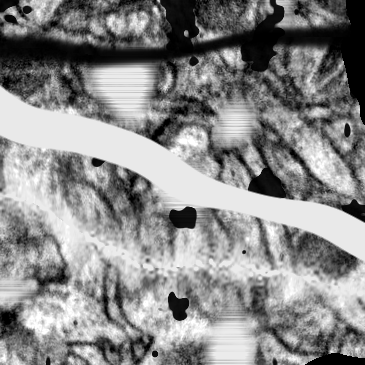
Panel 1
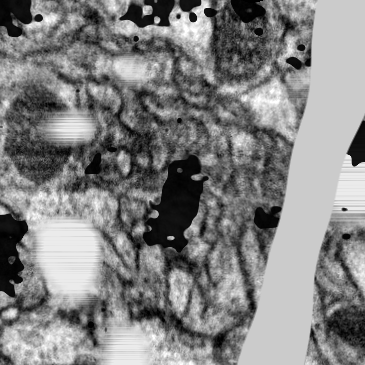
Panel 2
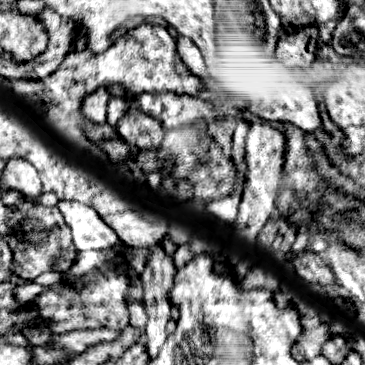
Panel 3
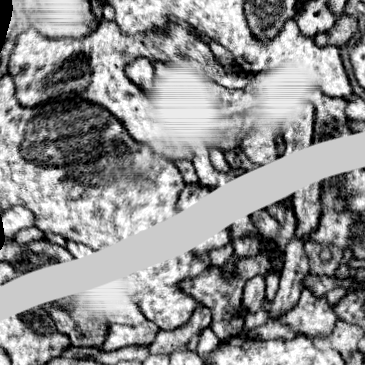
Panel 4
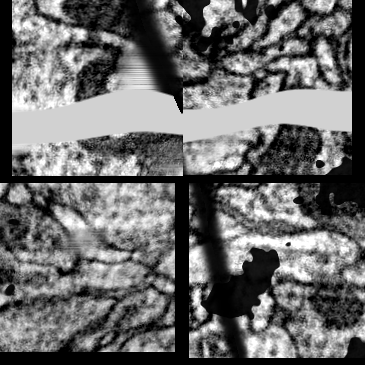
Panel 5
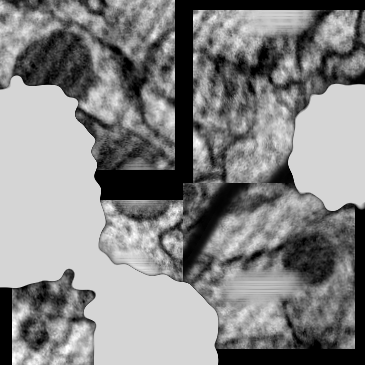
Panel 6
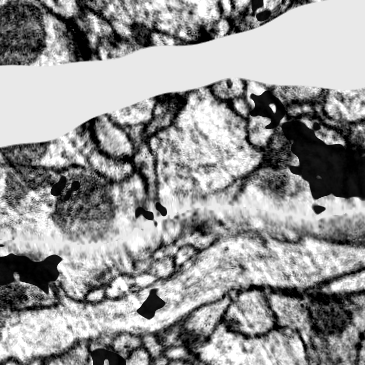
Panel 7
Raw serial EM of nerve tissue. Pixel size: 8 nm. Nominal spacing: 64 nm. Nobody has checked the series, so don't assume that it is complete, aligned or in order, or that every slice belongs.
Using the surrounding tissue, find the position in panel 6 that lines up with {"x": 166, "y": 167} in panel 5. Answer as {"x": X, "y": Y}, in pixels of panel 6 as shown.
{"x": 145, "y": 213}

